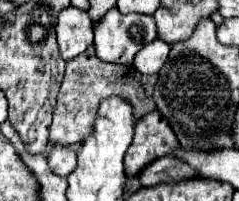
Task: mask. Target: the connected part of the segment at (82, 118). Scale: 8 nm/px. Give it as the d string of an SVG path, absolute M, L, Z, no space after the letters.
M94 47L84 51L82 55L74 57L72 61L66 61L66 73L58 91L58 103L50 127L50 143L54 145L74 145L78 141L84 141L94 131L96 113L104 99L116 95L128 99L132 105L134 119L142 119L144 115L156 111L154 103L154 85L158 83L158 75L140 75L134 67L120 67L112 63L104 63L96 57Z

